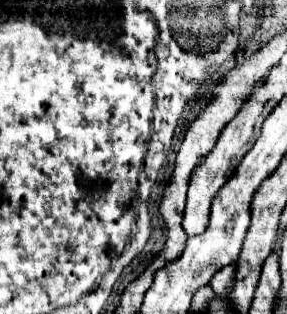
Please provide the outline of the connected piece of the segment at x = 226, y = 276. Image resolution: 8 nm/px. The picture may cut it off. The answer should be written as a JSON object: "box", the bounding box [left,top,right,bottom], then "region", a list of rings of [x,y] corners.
{"box":[211,264,235,296],"region":[[[229,264],[229,266],[221,268],[221,270],[213,276],[213,280],[211,280],[211,286],[213,286],[215,294],[217,294],[217,296],[225,296],[227,290],[229,290],[229,286],[233,284],[233,278],[235,278],[235,264]]]}

